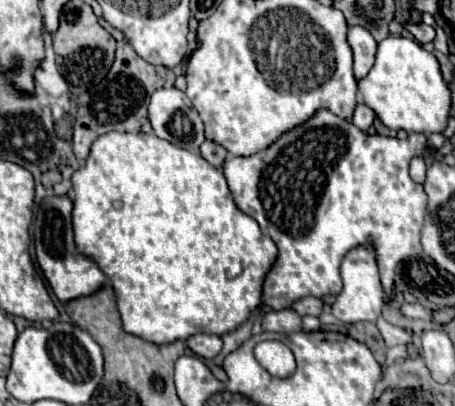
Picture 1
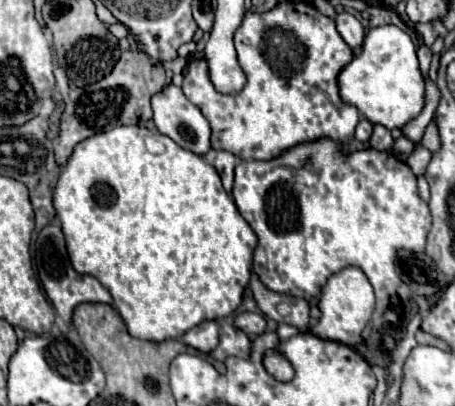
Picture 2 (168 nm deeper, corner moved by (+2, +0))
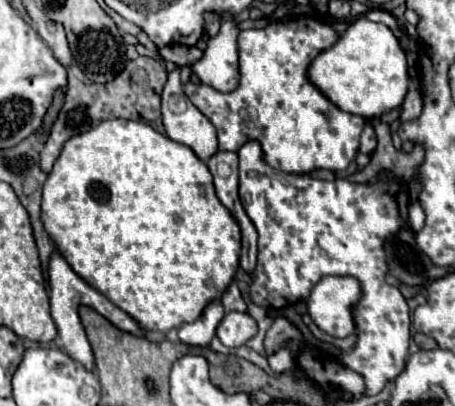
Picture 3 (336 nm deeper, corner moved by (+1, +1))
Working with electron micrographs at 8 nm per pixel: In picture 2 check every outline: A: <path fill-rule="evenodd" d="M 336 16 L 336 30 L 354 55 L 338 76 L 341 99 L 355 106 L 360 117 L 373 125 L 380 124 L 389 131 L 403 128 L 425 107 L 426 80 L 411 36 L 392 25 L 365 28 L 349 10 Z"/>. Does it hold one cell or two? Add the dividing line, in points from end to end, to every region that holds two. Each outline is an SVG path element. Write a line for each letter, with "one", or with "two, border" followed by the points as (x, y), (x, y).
A: two, border (367, 28), (361, 50), (354, 56)

